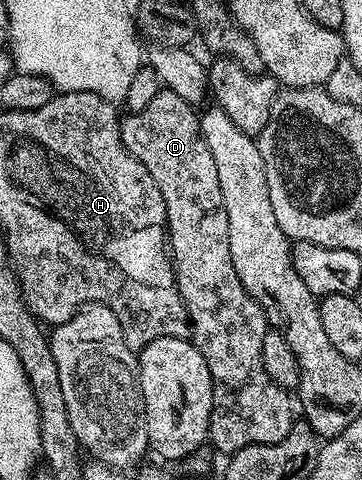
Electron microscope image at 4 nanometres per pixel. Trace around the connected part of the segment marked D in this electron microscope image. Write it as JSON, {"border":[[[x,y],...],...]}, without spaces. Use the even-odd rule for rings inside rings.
{"border":[[[164,88],[158,89],[158,91],[158,94],[142,110],[137,110],[134,114],[124,115],[121,118],[121,139],[127,148],[127,152],[131,152],[131,156],[135,156],[139,160],[139,164],[143,164],[143,168],[147,168],[147,172],[151,172],[151,180],[155,180],[155,184],[159,184],[159,192],[163,192],[167,223],[167,246],[173,259],[173,274],[177,277],[177,287],[181,293],[185,311],[189,314],[191,341],[194,346],[199,348],[203,360],[207,360],[207,372],[211,372],[211,380],[213,381],[213,407],[209,417],[208,441],[211,446],[213,442],[214,448],[222,450],[225,456],[231,456],[236,450],[242,450],[251,444],[275,444],[279,440],[283,440],[283,436],[287,436],[287,432],[291,432],[295,421],[295,415],[293,415],[293,410],[295,414],[295,402],[290,391],[284,390],[279,384],[275,384],[271,376],[267,374],[267,368],[264,367],[263,336],[271,327],[265,318],[263,308],[249,295],[247,288],[243,288],[239,276],[235,276],[235,264],[231,264],[227,208],[223,204],[223,191],[219,189],[219,172],[215,172],[215,160],[211,157],[211,148],[207,148],[207,144],[201,135],[201,119],[198,111],[193,111],[196,110],[194,103],[183,100],[183,96],[175,96],[175,92]]]}

